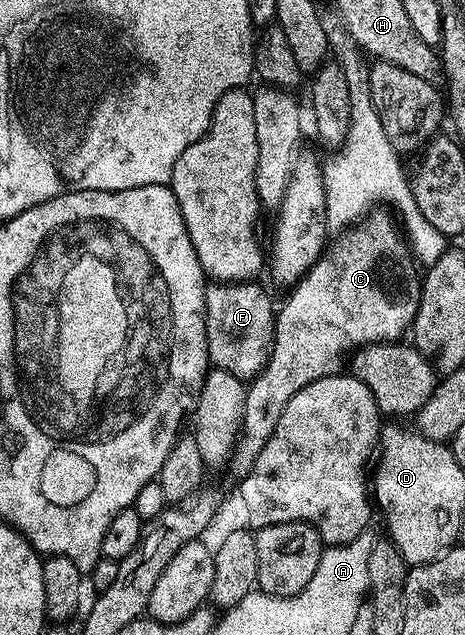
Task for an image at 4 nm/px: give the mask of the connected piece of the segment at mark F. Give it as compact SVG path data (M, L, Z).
M257 281L216 282L206 287L206 343L208 356L217 369L253 380L266 367L274 343L276 302Z

